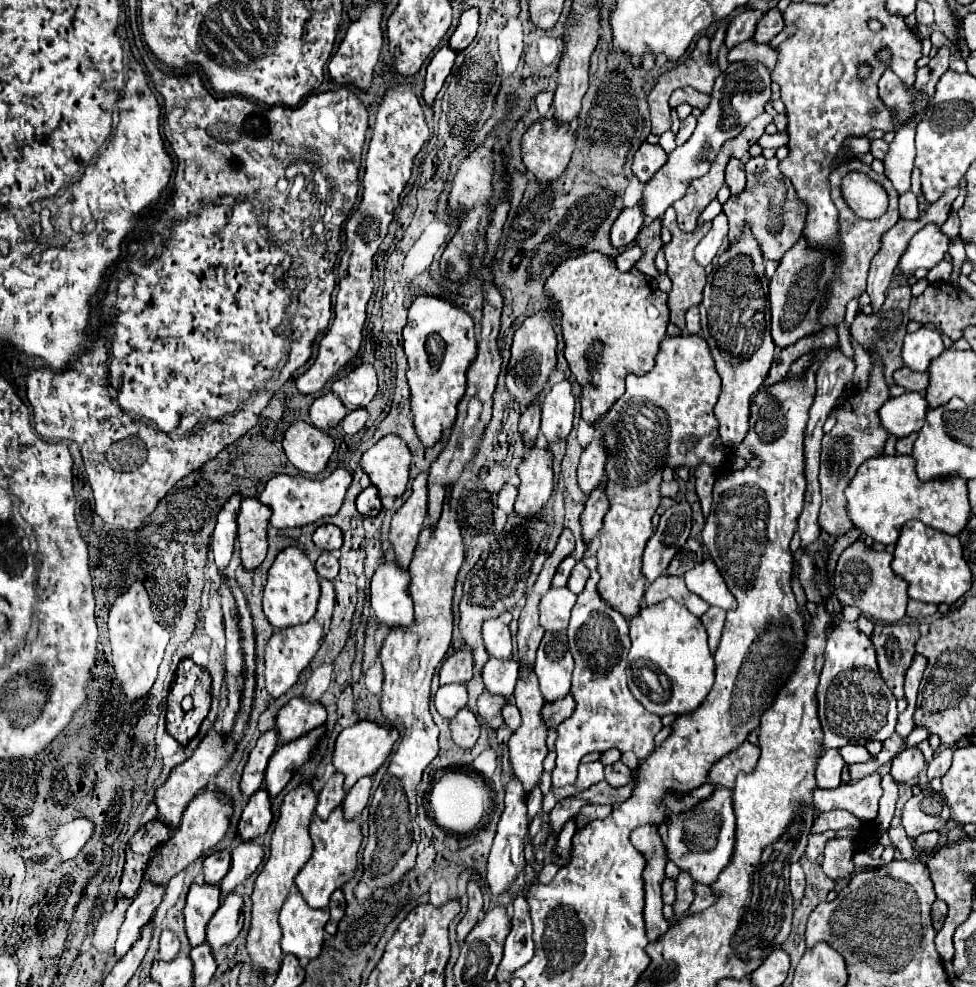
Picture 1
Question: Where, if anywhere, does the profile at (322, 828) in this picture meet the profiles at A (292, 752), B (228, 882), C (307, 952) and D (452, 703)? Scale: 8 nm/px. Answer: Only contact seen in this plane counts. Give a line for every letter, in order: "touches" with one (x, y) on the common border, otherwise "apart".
A: apart
B: apart
C: touches (307, 903)
D: apart

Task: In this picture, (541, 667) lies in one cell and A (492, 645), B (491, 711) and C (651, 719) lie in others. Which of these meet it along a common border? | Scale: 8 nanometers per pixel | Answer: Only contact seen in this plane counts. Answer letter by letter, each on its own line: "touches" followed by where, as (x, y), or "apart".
A: apart
B: apart
C: touches (573, 661)

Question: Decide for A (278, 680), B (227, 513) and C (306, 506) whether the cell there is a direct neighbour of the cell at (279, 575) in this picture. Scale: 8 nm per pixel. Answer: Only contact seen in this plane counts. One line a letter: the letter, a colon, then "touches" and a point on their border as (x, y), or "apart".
A: touches (312, 616)
B: apart
C: apart

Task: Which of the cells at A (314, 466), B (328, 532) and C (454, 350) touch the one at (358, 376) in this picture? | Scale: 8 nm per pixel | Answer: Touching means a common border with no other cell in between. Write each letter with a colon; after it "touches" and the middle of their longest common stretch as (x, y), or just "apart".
A: apart
B: apart
C: apart

